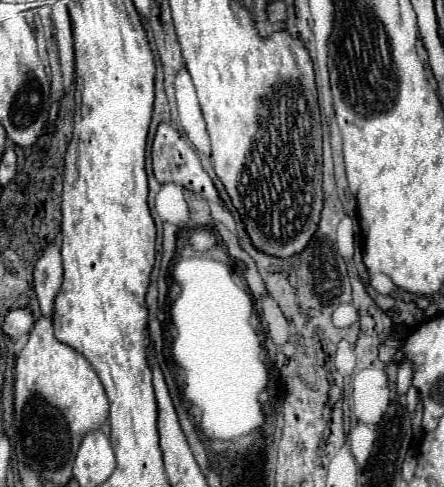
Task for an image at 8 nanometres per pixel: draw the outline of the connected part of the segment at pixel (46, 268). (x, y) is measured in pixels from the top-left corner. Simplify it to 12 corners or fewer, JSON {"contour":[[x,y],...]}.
{"contour":[[45,248],[35,266],[35,294],[43,316],[55,312],[63,284],[61,252]]}

